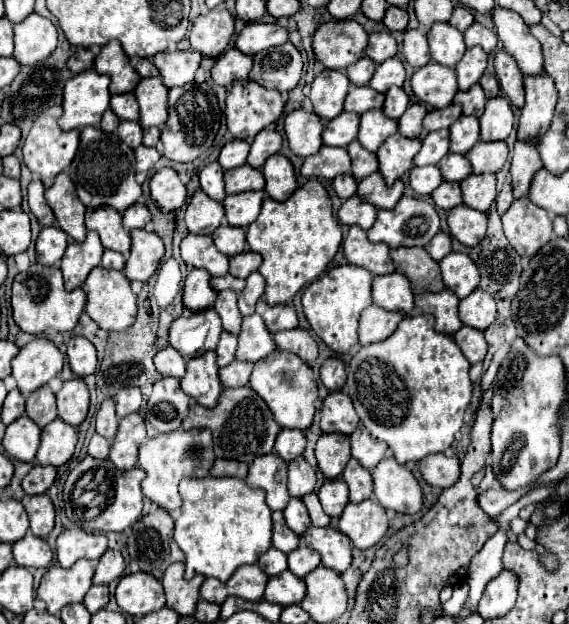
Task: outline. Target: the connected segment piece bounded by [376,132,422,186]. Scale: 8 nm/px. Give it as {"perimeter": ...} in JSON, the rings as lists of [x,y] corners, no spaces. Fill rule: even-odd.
{"perimeter":[[[396,132],[378,148],[376,156],[380,162],[380,174],[384,176],[388,186],[392,186],[394,180],[402,178],[412,168],[412,160],[418,154],[420,146],[422,146],[420,140],[416,138],[408,140]]]}

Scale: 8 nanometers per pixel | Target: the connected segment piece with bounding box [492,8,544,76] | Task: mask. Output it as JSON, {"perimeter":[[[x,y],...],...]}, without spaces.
{"perimeter":[[[496,8],[492,12],[492,20],[496,24],[498,40],[502,42],[502,48],[514,56],[524,76],[540,76],[544,74],[544,58],[540,42],[530,34],[530,28],[524,24],[524,20],[504,8]]]}

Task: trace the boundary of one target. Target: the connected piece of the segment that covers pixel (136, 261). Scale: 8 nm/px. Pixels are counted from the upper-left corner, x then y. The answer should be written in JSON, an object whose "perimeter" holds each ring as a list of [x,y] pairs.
{"perimeter":[[[132,230],[132,250],[126,260],[124,274],[128,280],[150,280],[164,256],[164,242],[154,232]]]}

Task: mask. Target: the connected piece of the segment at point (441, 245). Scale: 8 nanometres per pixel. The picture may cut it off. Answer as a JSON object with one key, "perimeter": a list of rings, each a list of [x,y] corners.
{"perimeter":[[[444,232],[436,234],[436,238],[432,238],[432,242],[428,242],[428,246],[426,246],[426,252],[428,252],[436,262],[442,260],[446,254],[450,254],[450,250],[452,250],[452,242],[450,242],[450,236],[444,234]]]}

